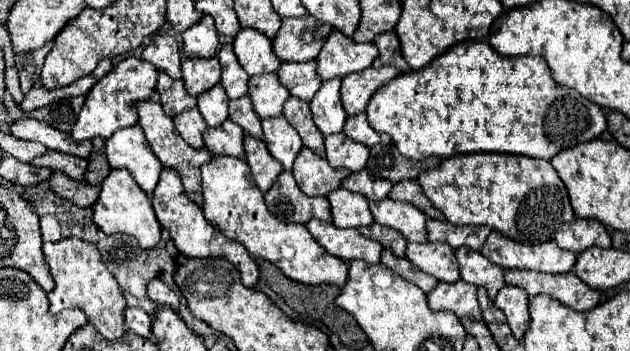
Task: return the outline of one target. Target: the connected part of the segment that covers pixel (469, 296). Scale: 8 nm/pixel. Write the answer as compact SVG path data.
M457 280L457 282L439 282L435 286L435 290L431 294L427 294L427 304L431 310L451 310L455 312L459 318L471 318L471 320L481 320L481 310L479 310L479 304L477 304L477 286L473 284L467 284L463 280Z

